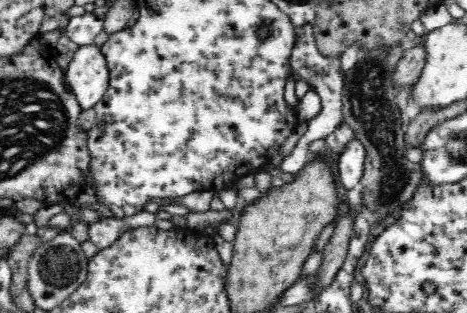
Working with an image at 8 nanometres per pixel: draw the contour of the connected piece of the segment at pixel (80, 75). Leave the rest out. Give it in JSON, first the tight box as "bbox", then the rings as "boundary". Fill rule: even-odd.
{"bbox":[65,44,110,110],"boundary":[[[93,44],[79,47],[65,70],[65,80],[82,110],[91,110],[106,95],[110,72],[102,48]]]}

